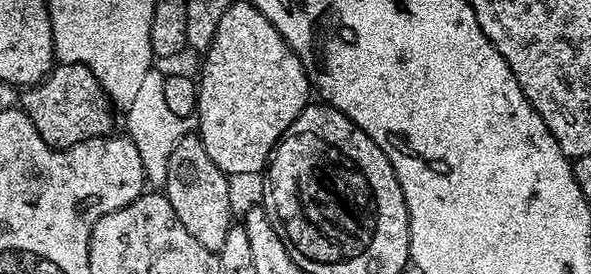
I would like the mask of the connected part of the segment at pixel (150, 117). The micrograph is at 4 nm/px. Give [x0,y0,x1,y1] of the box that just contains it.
[124,67,187,191]

